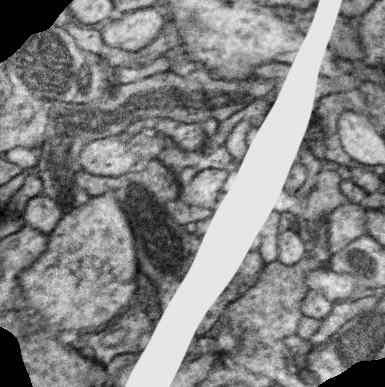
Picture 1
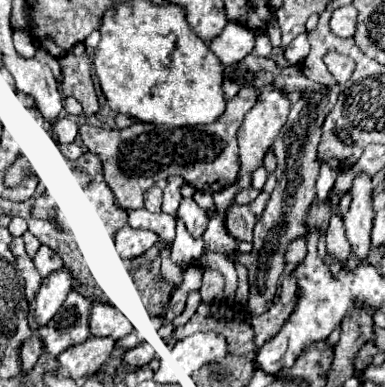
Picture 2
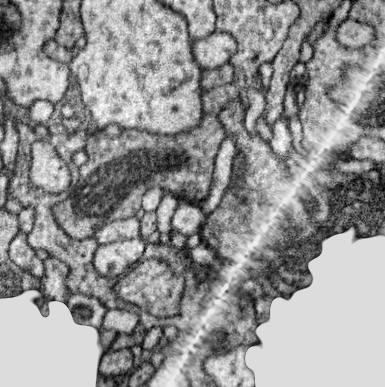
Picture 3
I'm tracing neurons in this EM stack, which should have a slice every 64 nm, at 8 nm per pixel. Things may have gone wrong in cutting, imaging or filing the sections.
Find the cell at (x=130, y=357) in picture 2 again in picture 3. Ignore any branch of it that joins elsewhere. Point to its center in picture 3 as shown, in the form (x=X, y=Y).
(x=116, y=363)

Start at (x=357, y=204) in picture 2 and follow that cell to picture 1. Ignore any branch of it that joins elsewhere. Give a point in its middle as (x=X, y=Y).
(x=130, y=31)

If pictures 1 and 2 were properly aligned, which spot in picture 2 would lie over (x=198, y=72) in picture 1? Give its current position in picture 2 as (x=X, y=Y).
(x=295, y=254)

